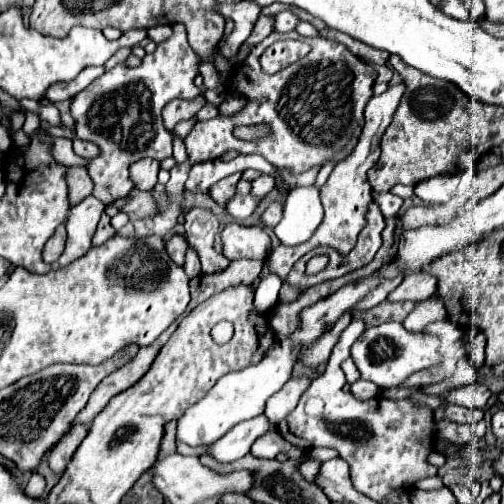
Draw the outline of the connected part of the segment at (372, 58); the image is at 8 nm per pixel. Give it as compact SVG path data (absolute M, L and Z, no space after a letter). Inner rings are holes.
M322 28L322 30L320 30L320 36L344 44L346 48L350 48L350 52L352 52L354 56L358 56L358 58L362 58L362 60L366 60L366 62L372 62L372 64L386 64L386 60L388 60L388 56L390 56L388 52L374 50L374 48L362 44L360 40L354 40L354 38L346 36L346 34L338 32L338 30L332 30L332 28Z

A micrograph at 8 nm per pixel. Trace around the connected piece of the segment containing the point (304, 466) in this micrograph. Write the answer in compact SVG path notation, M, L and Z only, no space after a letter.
M308 460L308 462L302 462L300 464L300 472L302 476L308 480L308 482L314 482L318 472L320 472L320 462L318 460Z

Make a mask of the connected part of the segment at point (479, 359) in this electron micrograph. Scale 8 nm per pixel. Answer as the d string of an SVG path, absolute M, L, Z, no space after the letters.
M478 334L470 344L464 346L466 352L468 352L468 358L472 360L472 364L476 368L480 368L484 364L484 348L486 348L486 336L484 334Z

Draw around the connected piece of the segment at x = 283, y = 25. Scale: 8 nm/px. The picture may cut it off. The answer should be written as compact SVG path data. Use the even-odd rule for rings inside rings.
M282 10L280 14L274 16L274 32L290 32L290 30L294 30L294 26L296 26L298 22L300 22L300 20L298 20L292 12Z

